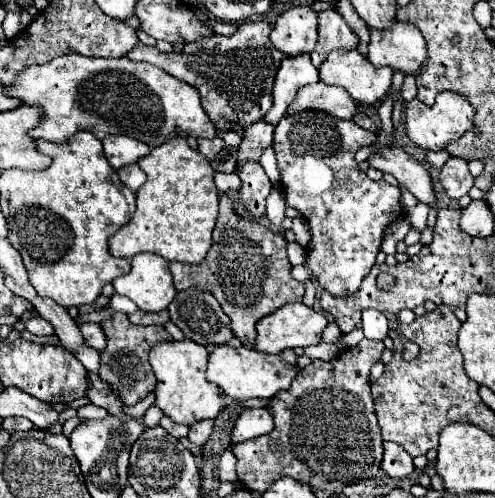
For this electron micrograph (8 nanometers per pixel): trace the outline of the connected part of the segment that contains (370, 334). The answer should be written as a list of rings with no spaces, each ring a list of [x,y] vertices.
[[[365,310],[365,314],[361,314],[361,322],[363,322],[361,328],[365,332],[365,338],[371,338],[371,340],[385,340],[387,338],[389,324],[381,312]]]

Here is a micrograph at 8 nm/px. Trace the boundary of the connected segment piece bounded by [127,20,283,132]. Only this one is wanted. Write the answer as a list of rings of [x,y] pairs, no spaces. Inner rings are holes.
[[[247,22],[237,28],[235,36],[211,36],[201,38],[193,44],[185,44],[183,52],[161,54],[157,48],[137,44],[127,56],[131,60],[149,62],[167,74],[191,84],[201,94],[201,104],[209,118],[215,122],[217,130],[225,132],[231,122],[249,126],[255,120],[263,118],[273,106],[271,88],[275,74],[281,66],[283,54],[269,40],[271,26],[267,22]]]

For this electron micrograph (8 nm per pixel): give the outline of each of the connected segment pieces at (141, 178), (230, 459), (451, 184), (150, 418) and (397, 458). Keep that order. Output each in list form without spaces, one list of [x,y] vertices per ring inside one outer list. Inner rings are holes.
[[[133,164],[133,166],[123,166],[121,170],[117,170],[117,174],[119,174],[121,182],[123,182],[127,188],[131,188],[133,192],[137,192],[137,190],[141,188],[141,184],[145,182],[145,172],[143,172],[137,164]]]
[[[225,450],[217,466],[217,480],[221,482],[237,482],[237,472],[235,472],[235,456],[231,450]]]
[[[451,156],[445,162],[445,166],[441,168],[439,180],[443,184],[445,194],[453,200],[465,196],[473,188],[473,176],[467,168],[467,162],[463,158],[455,158],[455,156]]]
[[[151,406],[147,412],[145,412],[145,416],[143,416],[143,424],[147,426],[147,428],[153,428],[153,426],[157,426],[159,424],[159,420],[163,418],[163,412],[159,410],[159,408],[155,408],[155,406]]]
[[[385,442],[385,456],[381,462],[381,468],[391,476],[391,478],[405,478],[415,472],[413,458],[395,442]]]

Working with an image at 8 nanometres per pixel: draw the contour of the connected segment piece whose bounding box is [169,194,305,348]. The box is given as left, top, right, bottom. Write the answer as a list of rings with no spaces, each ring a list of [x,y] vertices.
[[[223,194],[219,198],[219,216],[213,230],[213,246],[209,248],[201,264],[169,262],[173,282],[177,290],[201,288],[211,292],[221,304],[223,312],[231,320],[233,336],[247,348],[255,348],[255,324],[263,316],[277,308],[299,302],[305,294],[305,286],[291,276],[291,264],[287,260],[287,240],[281,234],[271,232],[253,220],[243,220],[233,212],[231,198]]]

